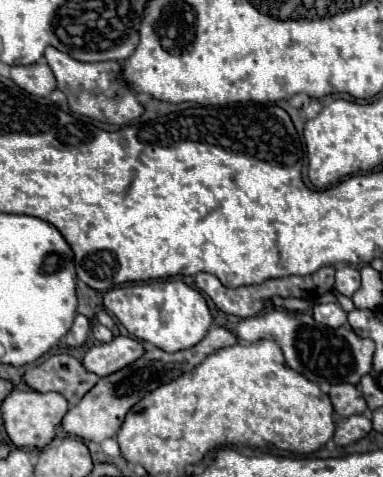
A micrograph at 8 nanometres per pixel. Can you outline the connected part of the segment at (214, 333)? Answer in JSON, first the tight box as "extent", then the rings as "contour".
{"extent":[63,326,237,442],"contour":[[[215,326],[215,328],[211,328],[207,332],[207,336],[199,344],[195,344],[195,346],[191,346],[187,350],[181,350],[181,352],[167,354],[167,352],[163,352],[159,348],[147,348],[145,354],[139,360],[135,360],[133,364],[121,368],[115,374],[109,374],[109,376],[101,378],[97,382],[97,386],[93,390],[89,390],[77,406],[69,408],[67,416],[63,418],[63,430],[67,434],[71,434],[71,436],[79,436],[79,438],[91,440],[91,442],[103,442],[107,438],[117,436],[129,408],[133,404],[137,404],[143,396],[147,396],[149,392],[153,392],[161,384],[167,384],[167,382],[175,380],[177,376],[181,376],[185,372],[191,372],[209,354],[213,354],[213,352],[217,352],[221,348],[233,346],[233,344],[237,344],[237,336],[225,326]]]}

